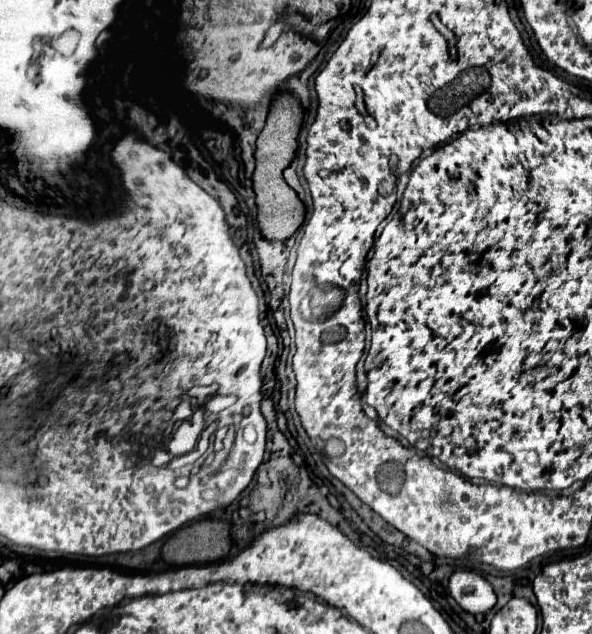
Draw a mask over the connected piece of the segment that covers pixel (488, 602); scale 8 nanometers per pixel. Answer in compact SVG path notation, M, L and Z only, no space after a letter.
M457 569L450 577L447 593L471 614L483 614L495 606L495 592L491 584L477 572Z

